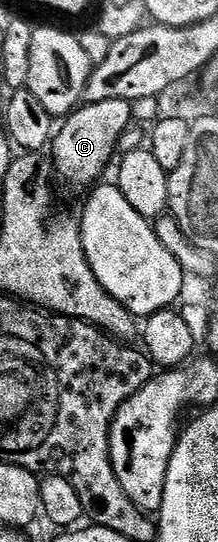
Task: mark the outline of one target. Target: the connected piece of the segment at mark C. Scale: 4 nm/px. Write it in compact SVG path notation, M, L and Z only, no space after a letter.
M108 98L108 102L83 103L65 117L52 137L52 168L57 179L59 176L78 188L101 181L102 171L109 166L110 159L112 164L115 159L114 152L119 151L120 138L131 131L130 119L134 116L134 108L135 105L131 101Z

